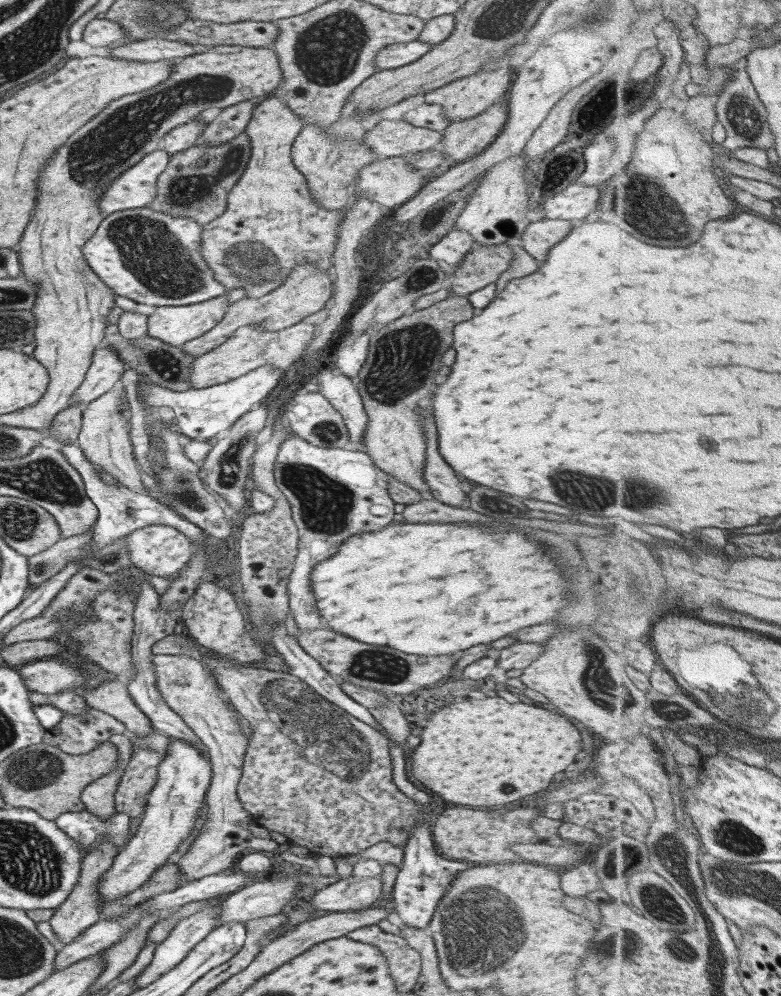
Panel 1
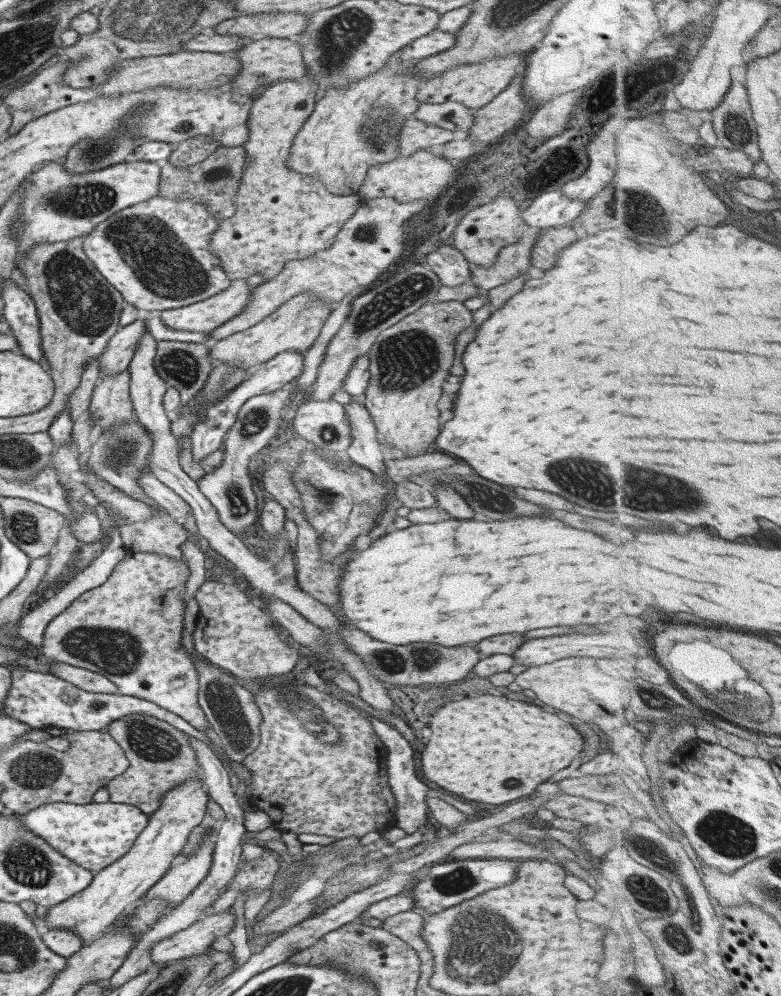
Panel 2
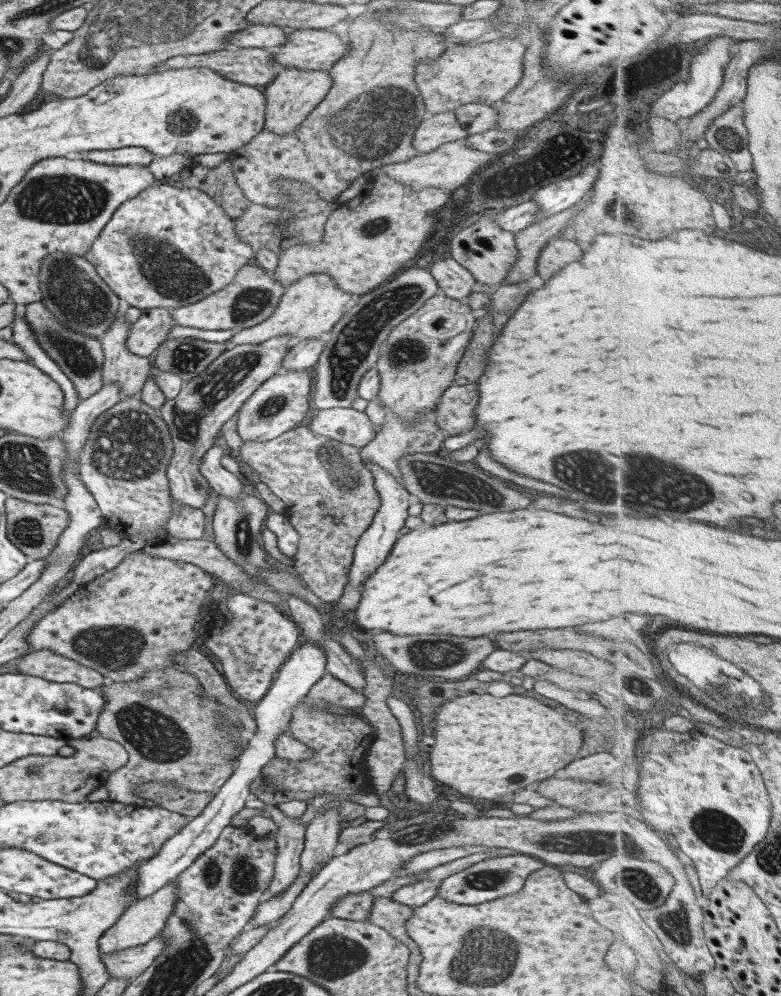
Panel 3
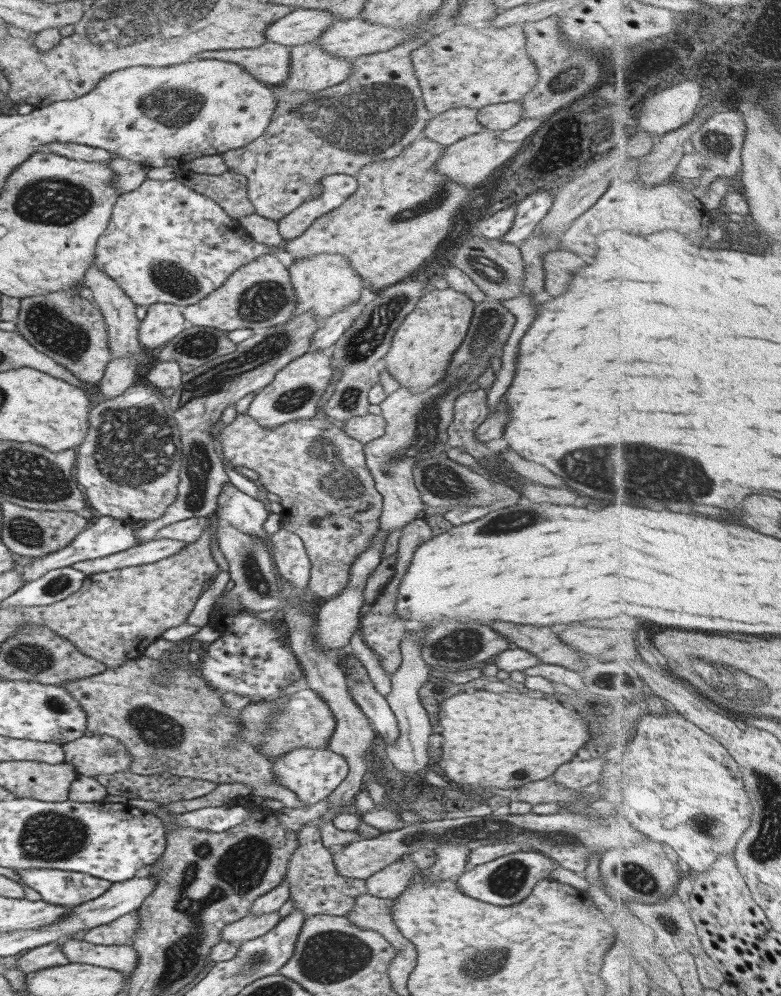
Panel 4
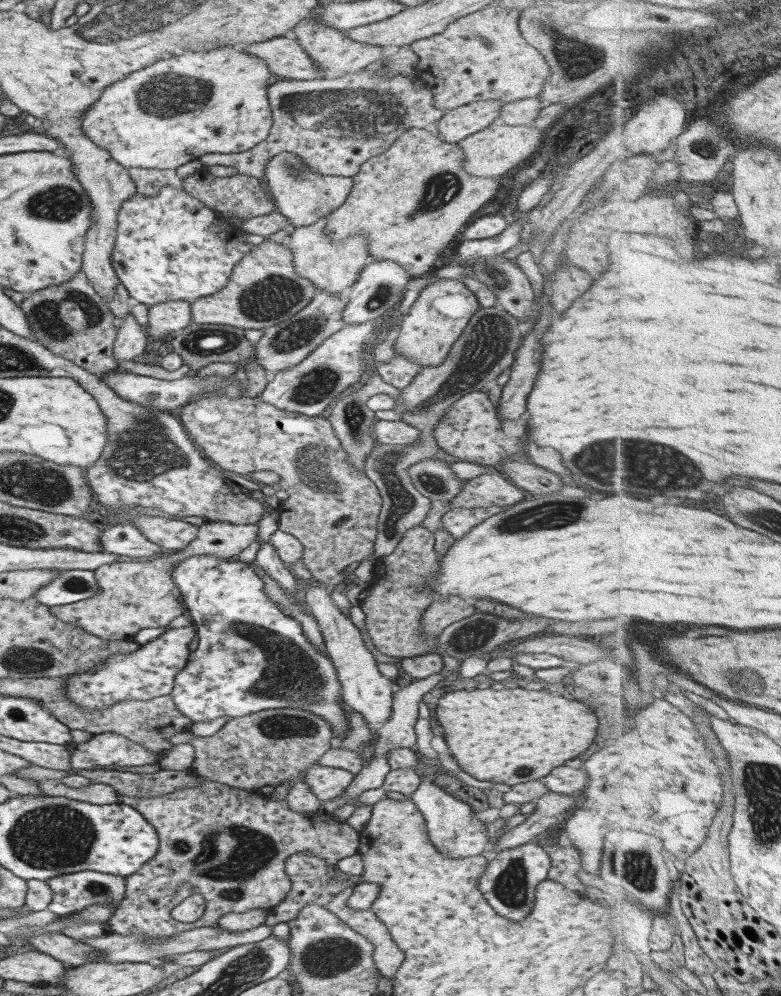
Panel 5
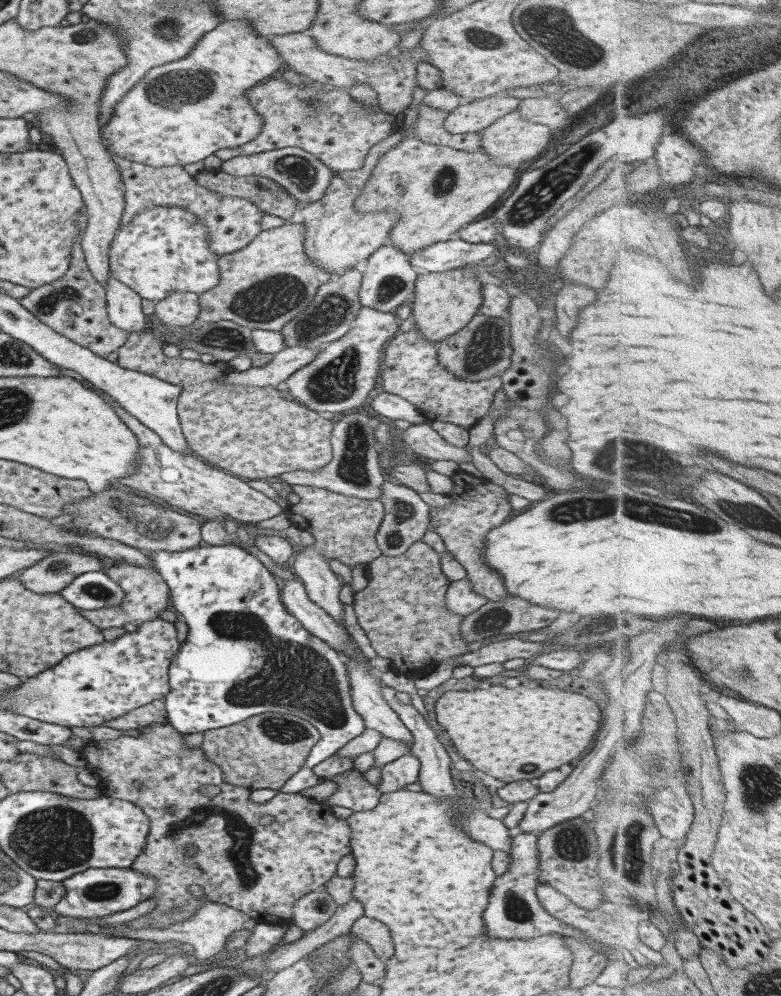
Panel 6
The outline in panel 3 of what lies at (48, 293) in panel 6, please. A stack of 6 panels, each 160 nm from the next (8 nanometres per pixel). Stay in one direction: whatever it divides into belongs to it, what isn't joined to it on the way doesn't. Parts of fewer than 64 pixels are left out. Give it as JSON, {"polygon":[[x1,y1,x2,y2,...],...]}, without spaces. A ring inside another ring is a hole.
{"polygon":[[40,301,29,302,23,308,23,318,29,324,33,331,37,344,53,359,53,362,60,368,60,371,72,383,77,393,78,400,82,401,97,393,101,388,101,365,102,348,99,338,79,334,65,328,63,323,53,319,53,315,47,311,47,308]]}

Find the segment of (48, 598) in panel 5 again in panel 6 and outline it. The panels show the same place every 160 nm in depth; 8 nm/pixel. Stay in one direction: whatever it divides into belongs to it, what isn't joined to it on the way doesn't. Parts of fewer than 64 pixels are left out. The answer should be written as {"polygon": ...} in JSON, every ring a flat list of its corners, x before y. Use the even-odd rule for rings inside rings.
{"polygon":[[101,571,78,574,58,593,75,609,83,610,110,607,118,605,123,600,123,592,119,585]]}

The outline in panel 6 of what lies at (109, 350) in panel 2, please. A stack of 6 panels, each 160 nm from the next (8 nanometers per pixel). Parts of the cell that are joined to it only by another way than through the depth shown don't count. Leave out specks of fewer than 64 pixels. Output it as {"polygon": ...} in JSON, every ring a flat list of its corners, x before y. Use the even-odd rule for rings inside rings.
{"polygon":[[172,293,155,302,153,313,162,325,187,329,199,314,197,299,194,293]]}

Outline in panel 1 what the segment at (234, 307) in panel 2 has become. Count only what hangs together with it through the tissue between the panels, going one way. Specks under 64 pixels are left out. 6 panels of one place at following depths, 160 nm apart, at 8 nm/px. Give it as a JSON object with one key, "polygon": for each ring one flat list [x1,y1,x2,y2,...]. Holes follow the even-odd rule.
{"polygon":[[224,294,188,306,159,306,146,318,146,336,181,346,217,325,230,306]]}

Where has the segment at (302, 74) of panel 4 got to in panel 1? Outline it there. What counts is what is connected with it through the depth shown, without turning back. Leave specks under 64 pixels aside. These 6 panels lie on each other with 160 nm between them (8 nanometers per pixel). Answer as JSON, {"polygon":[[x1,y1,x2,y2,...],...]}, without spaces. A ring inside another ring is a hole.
{"polygon":[[277,92,272,93,253,107,251,118,244,127,243,132,247,135,250,142,250,157,248,158,248,163,243,169,241,176,235,181,235,184,227,193,225,210,211,222,202,225,200,232,199,243,201,243,201,257,203,257,203,261,207,263,207,267,211,268,211,274,214,275,215,280,218,280,219,285,223,286,223,290,243,290,243,294,246,294,247,297,261,297,266,292,279,287,279,284,287,279,287,275,291,273,291,269,295,269,297,265,313,265,313,267,317,267,317,271,321,271,321,273,329,272,331,269,331,257,335,250,335,244,337,244,338,224,342,219,342,212,346,207,338,208,337,210,321,208,318,205,319,202,316,202,314,198,310,197,306,187,305,177,293,166,290,157,290,148,292,147,294,138,299,134,299,131,303,127,304,124,301,122,301,119,294,112,290,111,290,108,288,108,284,101,279,97]]}

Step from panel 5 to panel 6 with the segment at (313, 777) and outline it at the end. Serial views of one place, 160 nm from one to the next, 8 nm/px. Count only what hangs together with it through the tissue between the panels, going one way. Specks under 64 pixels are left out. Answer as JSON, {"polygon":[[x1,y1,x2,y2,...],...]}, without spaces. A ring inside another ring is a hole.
{"polygon":[[355,769,323,779,330,779,331,782,335,782,335,785,337,785,335,794,331,794,331,796,324,799,324,805,329,807,343,806,343,808,359,812,371,810,378,804,379,790,375,790,373,785,363,779,362,773]]}

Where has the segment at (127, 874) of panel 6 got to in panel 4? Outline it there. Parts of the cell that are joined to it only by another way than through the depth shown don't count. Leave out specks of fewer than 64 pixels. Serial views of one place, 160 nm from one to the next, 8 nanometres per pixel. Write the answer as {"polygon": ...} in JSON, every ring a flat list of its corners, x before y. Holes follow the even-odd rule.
{"polygon":[[27,868,27,870,14,870,13,872,22,884,35,890,41,900,66,907,93,900,111,886,111,882,95,878,90,874,63,870]]}

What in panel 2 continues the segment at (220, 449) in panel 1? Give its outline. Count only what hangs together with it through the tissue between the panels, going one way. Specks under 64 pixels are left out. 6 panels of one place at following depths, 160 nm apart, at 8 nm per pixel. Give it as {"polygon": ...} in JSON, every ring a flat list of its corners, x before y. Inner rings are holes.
{"polygon":[[285,386,267,394,257,394,248,398,236,412,235,422,228,428,222,440,223,460,219,466,196,481,198,489,207,497,218,514,221,525,237,535,243,531,257,532,255,518,255,496,251,491,251,476,247,473,247,459,253,454,262,452,277,434,277,428,289,406,291,388]]}

